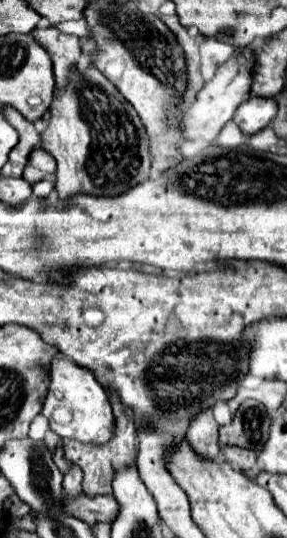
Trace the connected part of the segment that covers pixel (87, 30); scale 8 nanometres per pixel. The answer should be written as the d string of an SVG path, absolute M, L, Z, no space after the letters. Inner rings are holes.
M81 19L81 21L57 23L57 25L51 25L51 27L57 27L59 31L65 31L65 33L69 33L69 35L77 35L79 39L89 39L89 37L91 37L91 27L87 25L85 19Z

